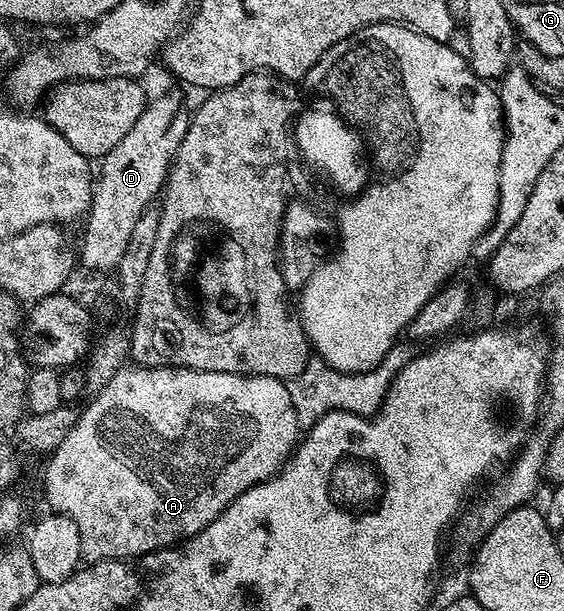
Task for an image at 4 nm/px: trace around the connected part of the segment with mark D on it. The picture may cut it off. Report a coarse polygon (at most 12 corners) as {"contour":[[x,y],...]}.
{"contour":[[153,96],[102,156],[83,263],[118,266],[163,194],[191,112]]}

